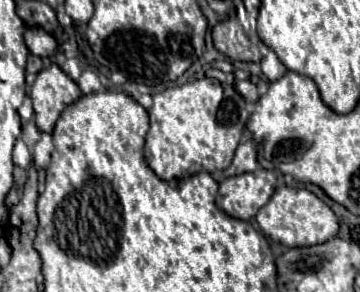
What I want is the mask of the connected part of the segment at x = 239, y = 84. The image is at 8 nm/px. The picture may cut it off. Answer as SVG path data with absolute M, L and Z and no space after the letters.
M236 81L234 89L238 89L238 93L242 93L242 97L248 103L256 103L258 101L258 89L256 89L254 83L250 83L250 81Z

